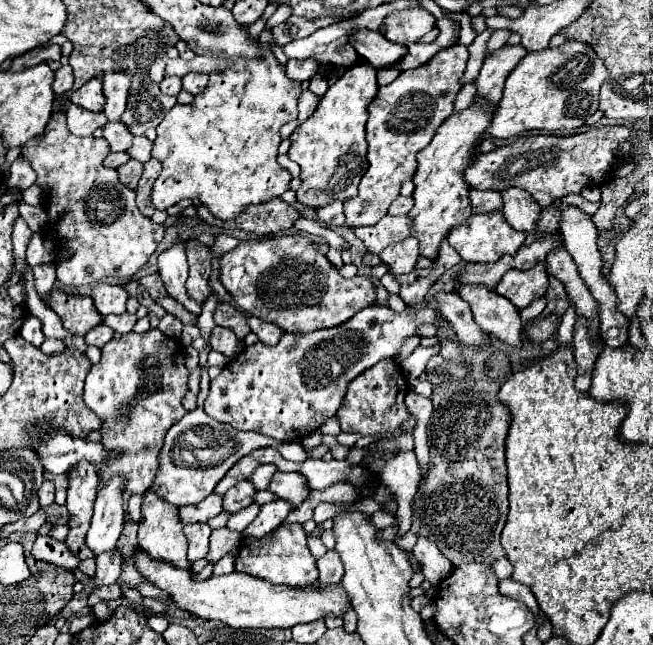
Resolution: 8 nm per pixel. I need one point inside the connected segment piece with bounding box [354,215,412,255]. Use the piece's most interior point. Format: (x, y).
(389, 229)

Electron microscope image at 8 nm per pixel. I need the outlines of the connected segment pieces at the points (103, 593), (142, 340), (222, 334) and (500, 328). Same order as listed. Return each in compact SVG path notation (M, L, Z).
M108 585L108 587L98 587L90 593L88 597L88 605L94 607L98 601L114 601L114 599L120 599L122 597L122 591L120 591L120 585Z
M150 329L142 335L126 333L104 345L102 359L92 365L86 377L84 403L104 419L104 427L100 429L104 447L120 447L124 451L136 451L136 455L124 455L120 463L112 463L104 471L104 477L100 477L100 483L120 471L120 475L128 475L128 493L144 493L152 485L164 435L172 423L186 415L180 403L188 393L186 383L184 347L178 339L160 333L160 329Z
M216 327L212 333L212 339L210 339L212 349L226 355L228 359L232 359L238 353L238 343L240 341L236 339L236 335L232 335L232 331L222 329L222 327Z
M460 287L460 297L470 303L474 321L506 345L522 347L522 323L516 307L486 287Z

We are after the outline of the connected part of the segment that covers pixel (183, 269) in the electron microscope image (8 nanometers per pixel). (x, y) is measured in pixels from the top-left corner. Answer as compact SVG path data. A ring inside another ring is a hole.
M184 241L174 243L168 251L164 251L158 257L158 269L162 283L172 299L176 299L188 313L194 317L200 315L202 307L200 303L192 301L186 293L186 277L188 277L188 263L186 263L186 251L184 251Z

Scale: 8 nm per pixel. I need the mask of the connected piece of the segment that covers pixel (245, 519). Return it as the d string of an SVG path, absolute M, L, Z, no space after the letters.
M254 503L254 505L246 507L244 511L238 511L238 513L230 515L230 519L226 521L226 527L228 527L228 529L234 529L234 531L238 531L238 533L242 533L244 527L248 527L248 523L256 517L256 511L260 511L260 505Z

